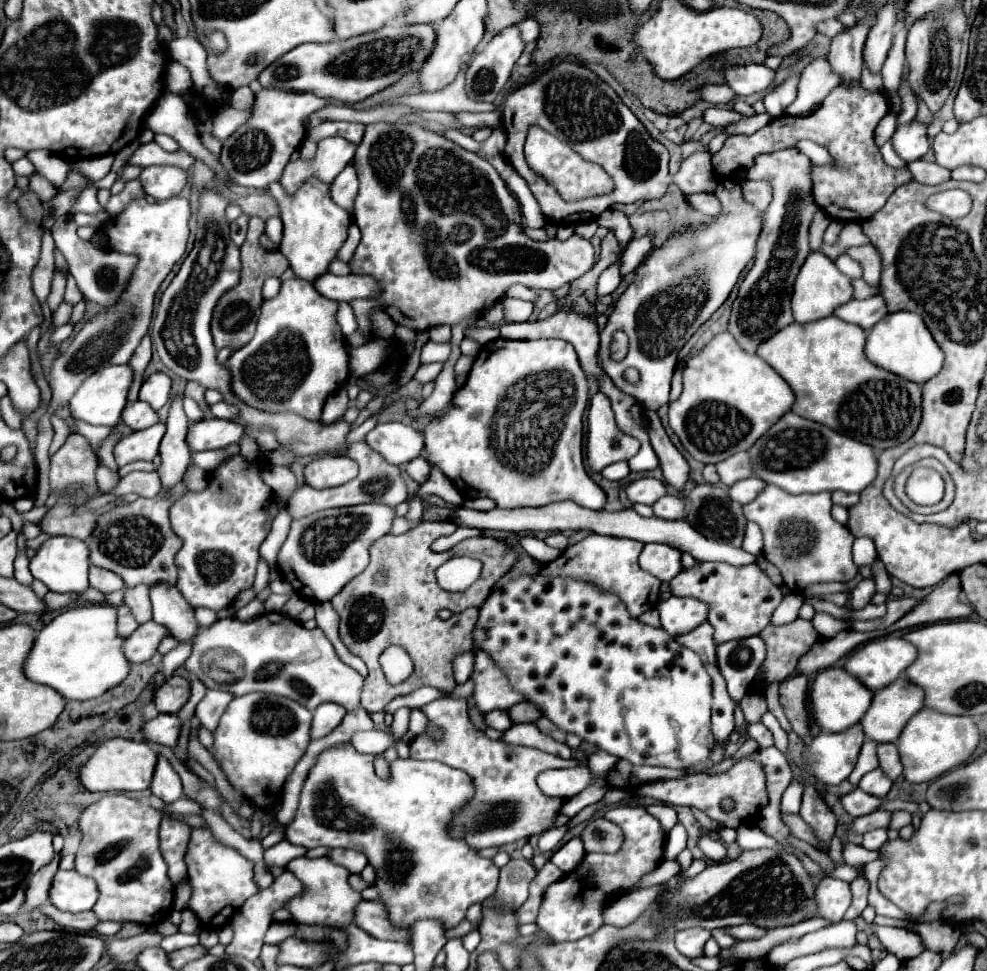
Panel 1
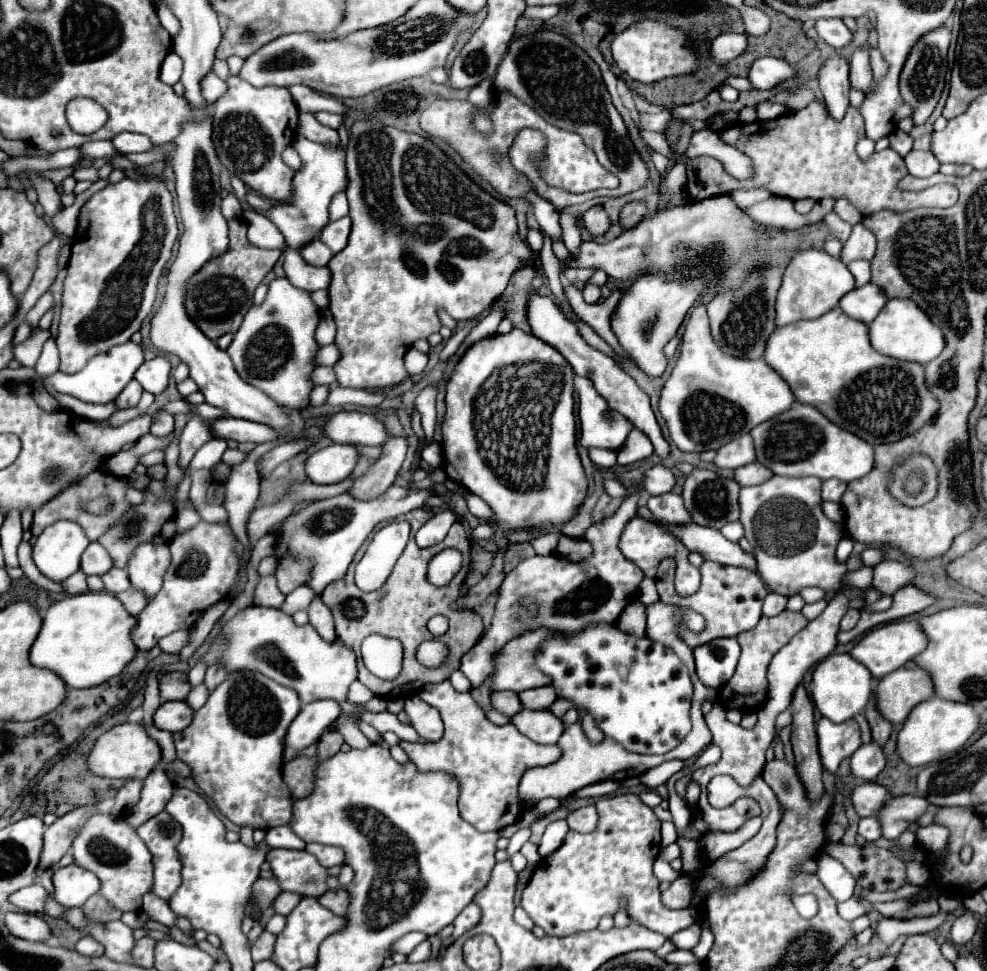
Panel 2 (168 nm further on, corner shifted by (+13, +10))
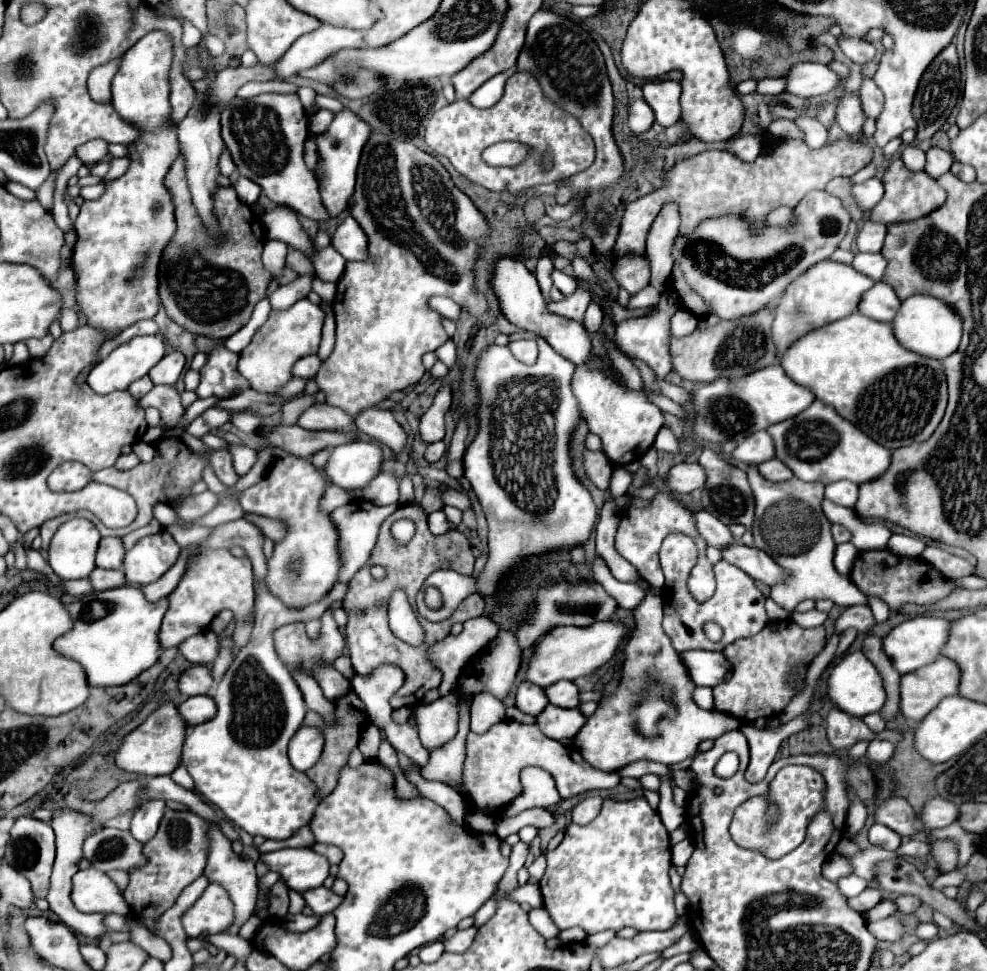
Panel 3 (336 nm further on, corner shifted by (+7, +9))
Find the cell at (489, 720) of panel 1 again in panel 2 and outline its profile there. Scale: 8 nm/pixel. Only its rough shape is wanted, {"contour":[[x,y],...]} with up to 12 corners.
{"contour":[[495,691],[493,709],[509,715],[523,709],[519,695]]}

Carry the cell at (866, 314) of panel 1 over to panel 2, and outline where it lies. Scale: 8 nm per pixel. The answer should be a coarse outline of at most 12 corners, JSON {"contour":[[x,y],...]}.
{"contour":[[873,283],[849,291],[839,307],[853,319],[871,323],[887,305]]}

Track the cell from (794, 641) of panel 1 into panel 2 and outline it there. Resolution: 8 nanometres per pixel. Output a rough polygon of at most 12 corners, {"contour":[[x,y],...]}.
{"contour":[[801,613],[761,617],[737,637],[735,675],[717,693],[727,709],[755,713],[767,699],[773,655],[807,627]]}

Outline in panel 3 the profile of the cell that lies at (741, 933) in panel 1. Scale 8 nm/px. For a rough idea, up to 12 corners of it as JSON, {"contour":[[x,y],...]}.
{"contour":[[833,853],[822,867],[823,876],[833,882],[853,868],[848,860]]}

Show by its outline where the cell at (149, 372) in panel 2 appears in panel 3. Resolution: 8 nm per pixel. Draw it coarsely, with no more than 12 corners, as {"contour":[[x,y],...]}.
{"contour":[[171,352],[149,370],[153,384],[173,386],[185,366],[181,352]]}

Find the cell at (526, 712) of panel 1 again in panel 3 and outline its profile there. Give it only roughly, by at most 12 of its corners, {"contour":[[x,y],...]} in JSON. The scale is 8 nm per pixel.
{"contour":[[573,682],[545,688],[545,696],[559,708],[577,708],[579,690]]}

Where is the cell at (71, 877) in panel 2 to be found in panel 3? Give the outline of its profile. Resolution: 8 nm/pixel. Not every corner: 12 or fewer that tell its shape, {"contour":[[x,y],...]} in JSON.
{"contour":[[93,866],[73,876],[71,900],[81,912],[123,916],[129,906],[115,882]]}

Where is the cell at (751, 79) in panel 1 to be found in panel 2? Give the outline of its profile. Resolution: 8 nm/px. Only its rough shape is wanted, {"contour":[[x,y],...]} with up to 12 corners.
{"contour":[[761,57],[749,71],[755,89],[775,89],[795,79],[797,69],[775,57]]}

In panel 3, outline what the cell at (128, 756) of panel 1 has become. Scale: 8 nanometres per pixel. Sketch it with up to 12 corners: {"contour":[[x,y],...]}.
{"contour":[[171,700],[121,740],[115,766],[141,776],[179,766],[187,726]]}

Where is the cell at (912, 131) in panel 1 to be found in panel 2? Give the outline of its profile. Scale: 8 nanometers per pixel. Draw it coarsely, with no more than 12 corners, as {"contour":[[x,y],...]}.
{"contour":[[899,129],[889,135],[891,147],[899,157],[911,151],[913,139]]}

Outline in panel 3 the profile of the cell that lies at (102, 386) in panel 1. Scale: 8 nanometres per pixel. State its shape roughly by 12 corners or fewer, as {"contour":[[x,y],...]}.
{"contour":[[159,334],[131,338],[87,376],[97,394],[127,390],[163,358]]}

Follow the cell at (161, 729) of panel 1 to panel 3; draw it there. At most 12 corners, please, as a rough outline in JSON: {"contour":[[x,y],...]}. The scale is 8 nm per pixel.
{"contour":[[209,696],[177,706],[187,726],[207,722],[217,712]]}

